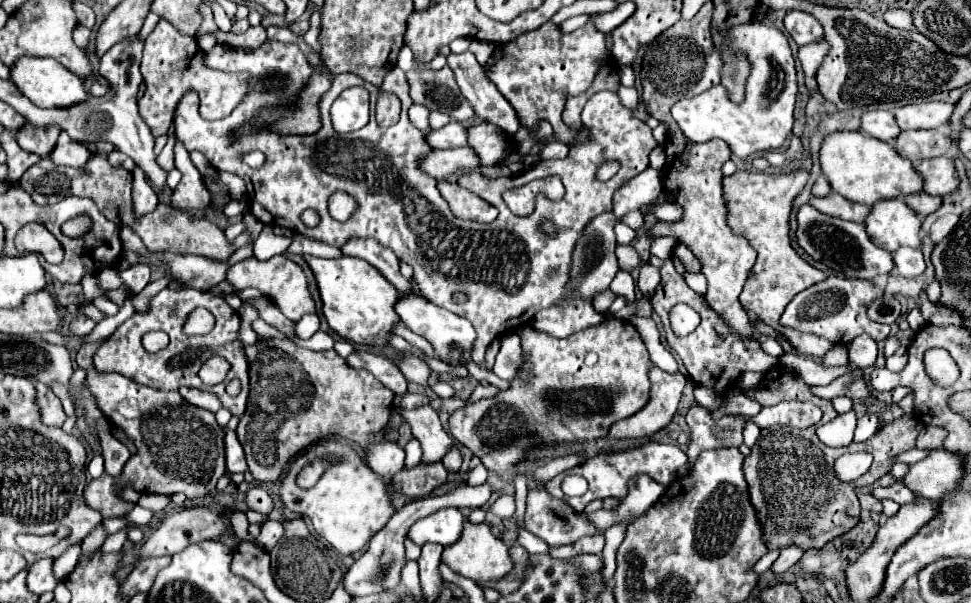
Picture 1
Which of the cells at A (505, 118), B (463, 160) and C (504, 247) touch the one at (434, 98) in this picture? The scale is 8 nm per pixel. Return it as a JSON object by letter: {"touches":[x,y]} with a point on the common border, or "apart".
{"A":{"touches":[460,90]},"B":"apart","C":{"touches":[409,87]}}

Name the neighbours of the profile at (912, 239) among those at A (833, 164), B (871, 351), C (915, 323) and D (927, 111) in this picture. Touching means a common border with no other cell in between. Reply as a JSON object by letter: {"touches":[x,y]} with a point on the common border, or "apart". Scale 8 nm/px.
{"A":{"touches":[887,199]},"B":"apart","C":"apart","D":"apart"}

